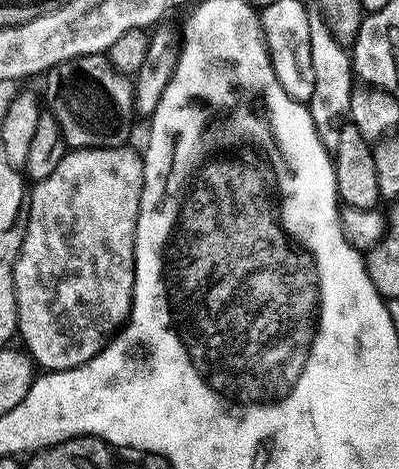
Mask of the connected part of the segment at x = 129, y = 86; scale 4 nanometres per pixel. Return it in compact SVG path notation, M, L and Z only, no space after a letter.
M104 54L71 58L47 71L44 80L43 101L56 117L60 135L69 147L114 148L129 141L128 129L134 119L134 86L129 75L118 73Z

